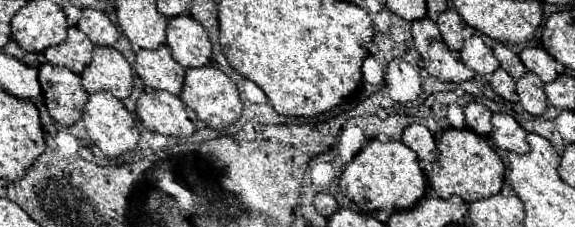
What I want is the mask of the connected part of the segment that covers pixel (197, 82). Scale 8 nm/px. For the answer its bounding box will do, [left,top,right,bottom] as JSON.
[182,65,242,131]

